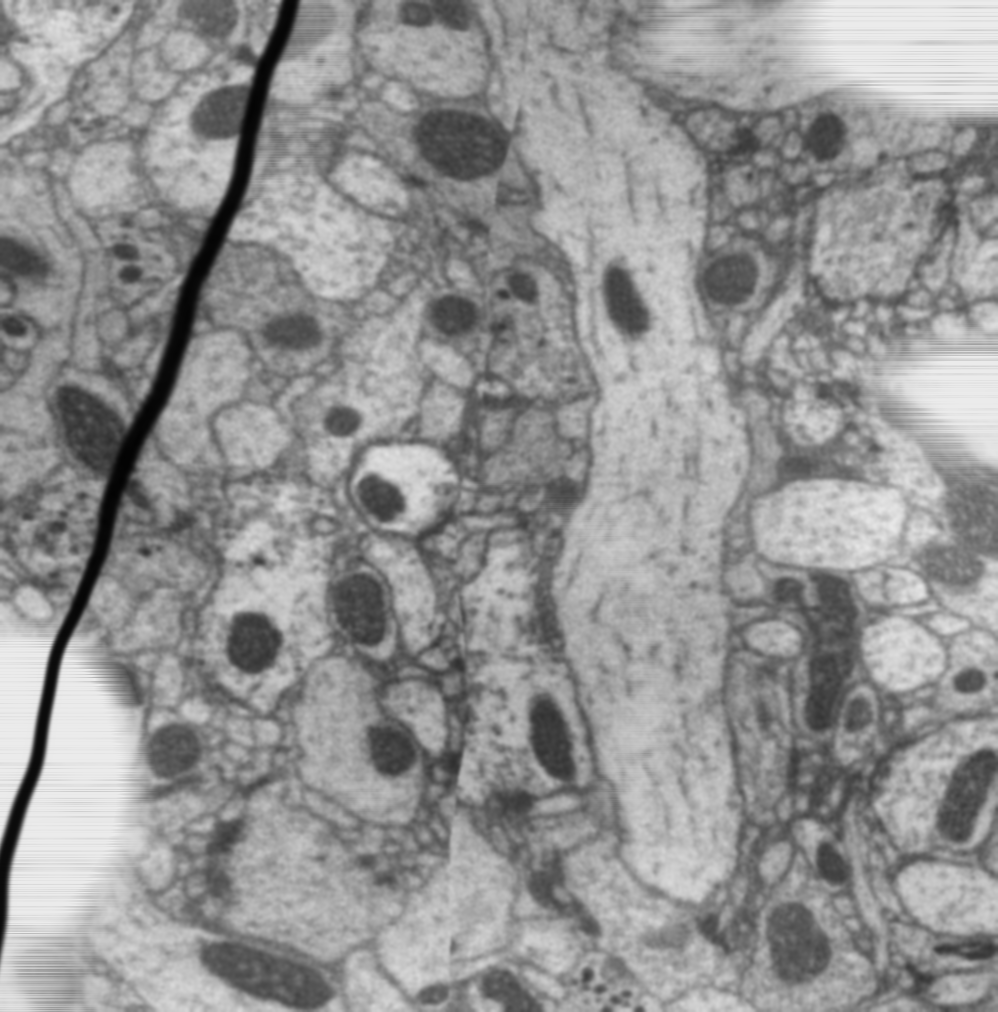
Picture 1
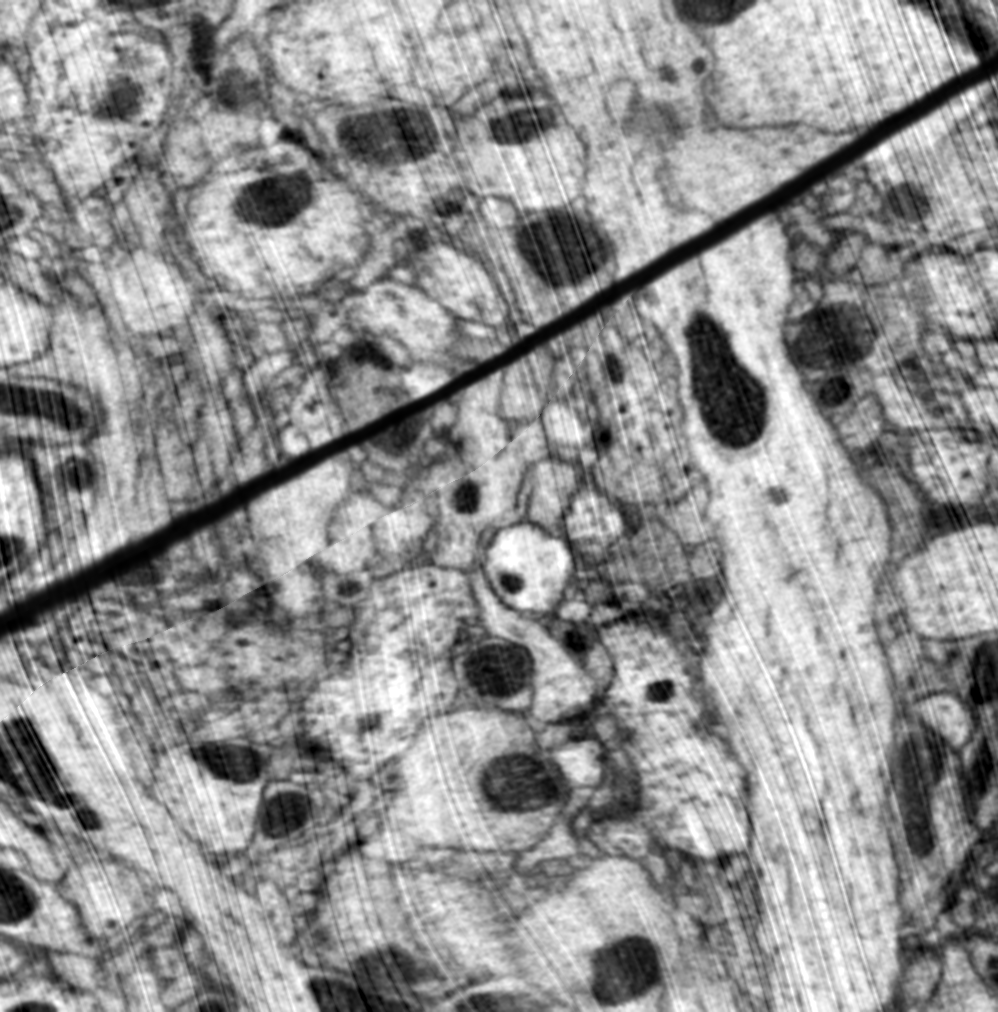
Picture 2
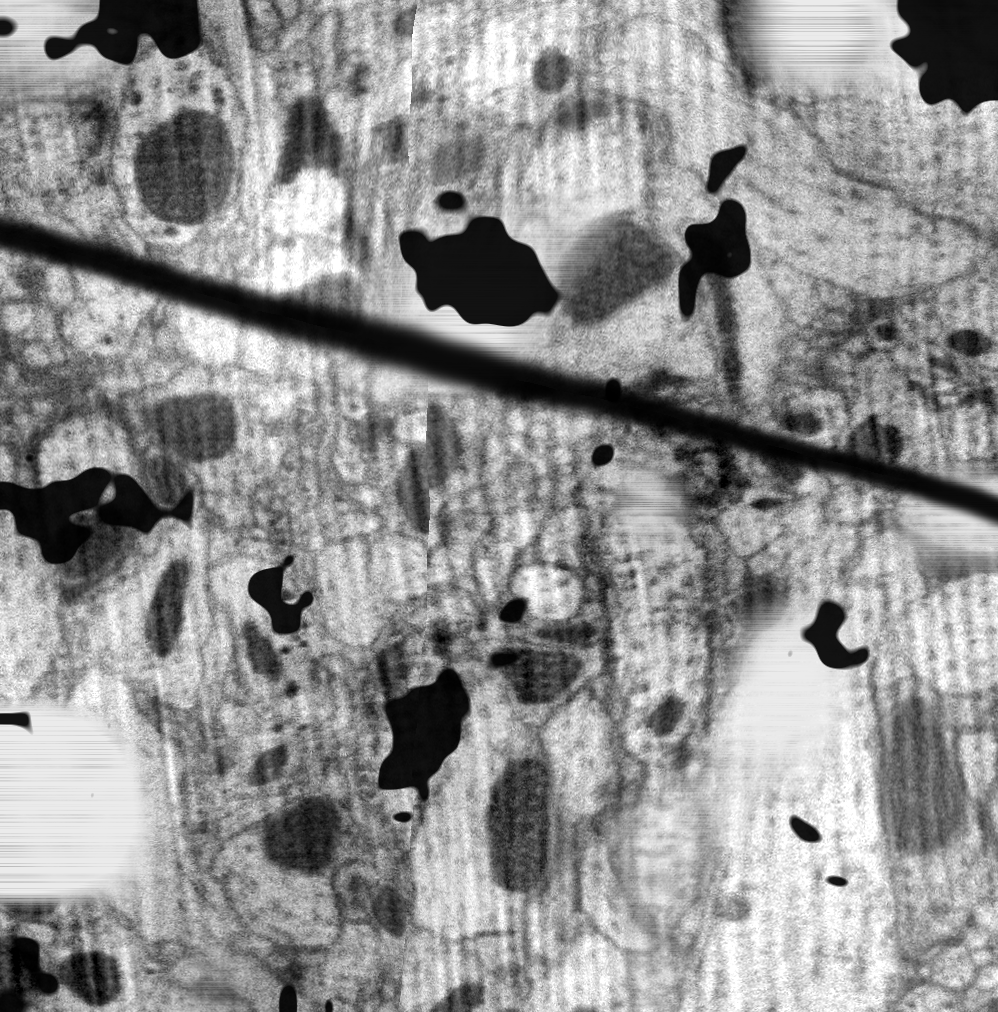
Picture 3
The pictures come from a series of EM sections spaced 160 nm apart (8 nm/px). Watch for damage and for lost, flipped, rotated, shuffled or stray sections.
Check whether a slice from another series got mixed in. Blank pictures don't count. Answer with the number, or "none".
none

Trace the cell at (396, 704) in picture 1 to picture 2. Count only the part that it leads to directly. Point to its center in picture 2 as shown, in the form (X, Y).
(580, 757)

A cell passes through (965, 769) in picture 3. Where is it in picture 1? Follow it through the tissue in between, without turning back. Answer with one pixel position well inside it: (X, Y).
(776, 637)

